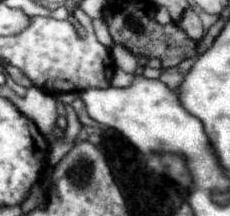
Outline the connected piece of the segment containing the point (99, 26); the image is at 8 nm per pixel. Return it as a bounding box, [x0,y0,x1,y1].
[94,20,112,48]

